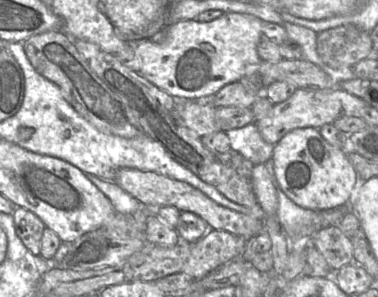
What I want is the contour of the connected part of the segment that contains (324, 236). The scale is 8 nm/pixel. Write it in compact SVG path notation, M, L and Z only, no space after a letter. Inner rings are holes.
M337 225L325 227L312 236L312 245L324 256L332 270L354 262L353 245Z

